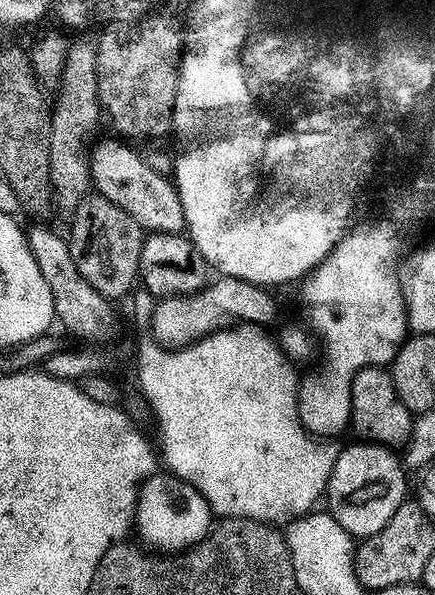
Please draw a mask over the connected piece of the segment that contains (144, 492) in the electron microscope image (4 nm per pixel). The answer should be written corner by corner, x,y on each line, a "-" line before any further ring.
165,473
151,474
138,490
138,506
134,510
132,526
147,547
158,552
181,552
210,533
212,511
206,499
189,482
183,482
173,473

